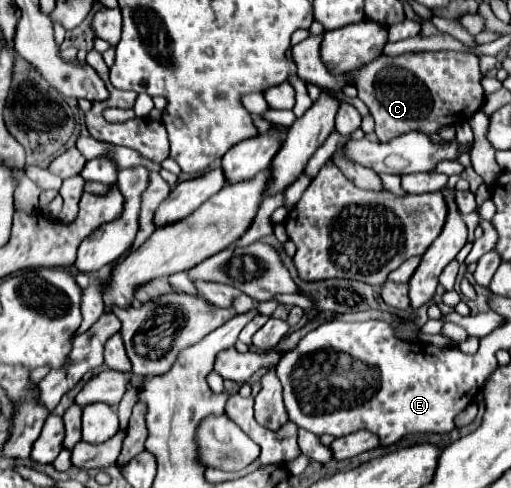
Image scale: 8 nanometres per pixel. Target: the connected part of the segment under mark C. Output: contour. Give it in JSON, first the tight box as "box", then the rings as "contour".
{"box":[292,32,484,142],"contour":[[[324,32],[318,36],[310,36],[304,42],[292,46],[292,56],[298,66],[298,76],[304,82],[312,82],[322,88],[332,88],[332,90],[342,90],[346,84],[356,86],[360,92],[360,100],[370,108],[374,122],[376,122],[376,136],[380,142],[388,142],[400,134],[406,134],[408,130],[424,130],[426,134],[436,134],[440,126],[444,124],[462,124],[470,120],[474,112],[480,110],[482,100],[484,100],[484,90],[482,90],[482,76],[478,68],[478,58],[468,52],[454,52],[454,50],[440,50],[440,52],[404,52],[400,56],[386,56],[382,54],[380,58],[368,62],[362,68],[356,68],[346,74],[330,74],[330,70],[324,66],[320,58],[320,44],[322,44]]]}

